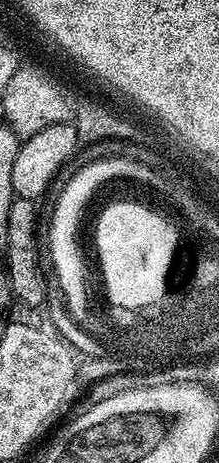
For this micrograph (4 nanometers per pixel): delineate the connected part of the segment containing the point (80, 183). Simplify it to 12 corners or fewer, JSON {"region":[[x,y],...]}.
{"region":[[117,164],[80,167],[56,199],[46,251],[76,315],[85,312],[78,239],[85,199]]}

